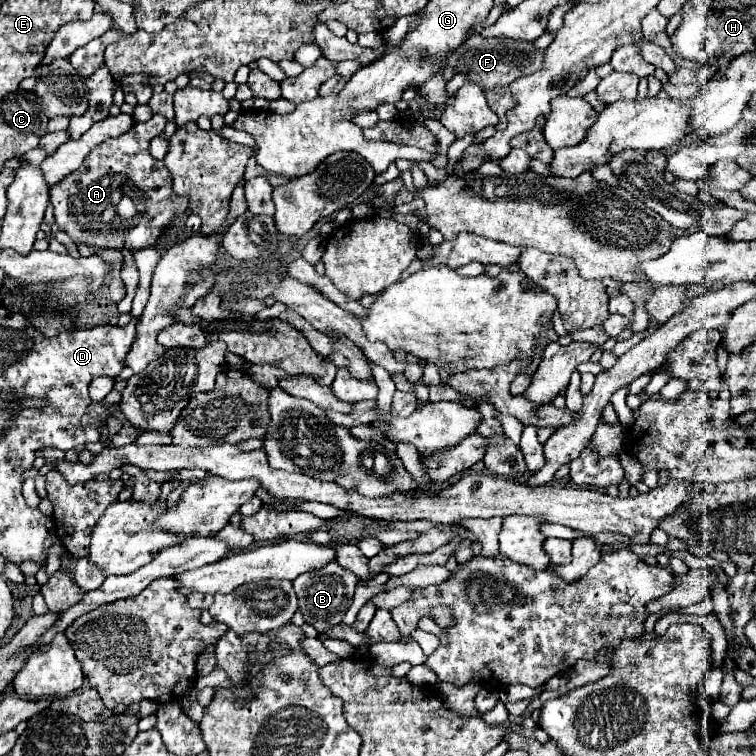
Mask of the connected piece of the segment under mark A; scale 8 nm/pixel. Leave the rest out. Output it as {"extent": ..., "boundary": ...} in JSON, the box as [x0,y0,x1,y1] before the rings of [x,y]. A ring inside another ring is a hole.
{"extent":[49,115,187,251],"boundary":[[[153,115],[145,123],[135,123],[127,133],[97,145],[85,157],[81,169],[51,187],[49,193],[55,221],[75,243],[111,249],[127,247],[129,251],[155,247],[173,219],[185,213],[187,197],[175,195],[169,169],[163,161],[149,155],[149,143],[163,133],[165,123],[167,119],[163,115]],[[123,185],[129,187],[127,199],[121,191]],[[123,205],[129,205],[127,213],[123,211]]]}

